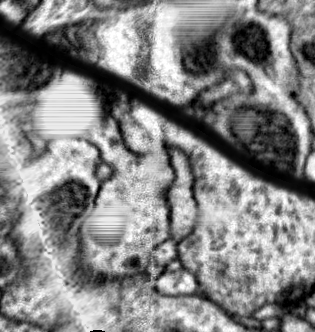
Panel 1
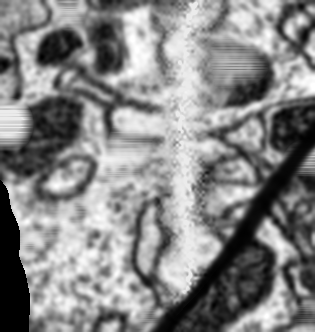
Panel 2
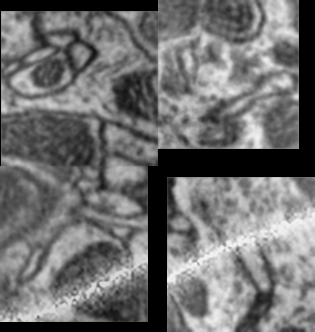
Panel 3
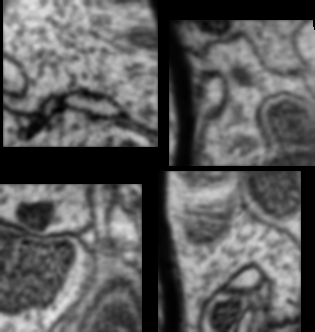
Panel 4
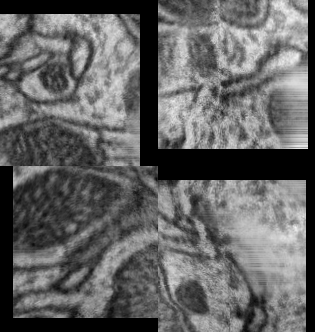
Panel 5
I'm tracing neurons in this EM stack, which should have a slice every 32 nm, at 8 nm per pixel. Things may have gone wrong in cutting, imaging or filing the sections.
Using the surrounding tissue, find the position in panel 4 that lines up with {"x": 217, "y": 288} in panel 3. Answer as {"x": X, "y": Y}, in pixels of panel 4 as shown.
{"x": 46, "y": 192}

